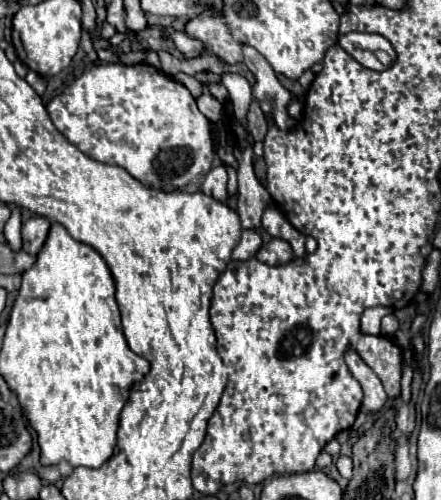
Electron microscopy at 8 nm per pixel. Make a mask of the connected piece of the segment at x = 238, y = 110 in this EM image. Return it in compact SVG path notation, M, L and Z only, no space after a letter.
M223 75L221 83L227 87L227 91L231 95L229 99L233 105L233 117L237 117L237 121L241 121L241 125L245 125L245 117L247 117L247 111L251 105L251 85L241 75Z

